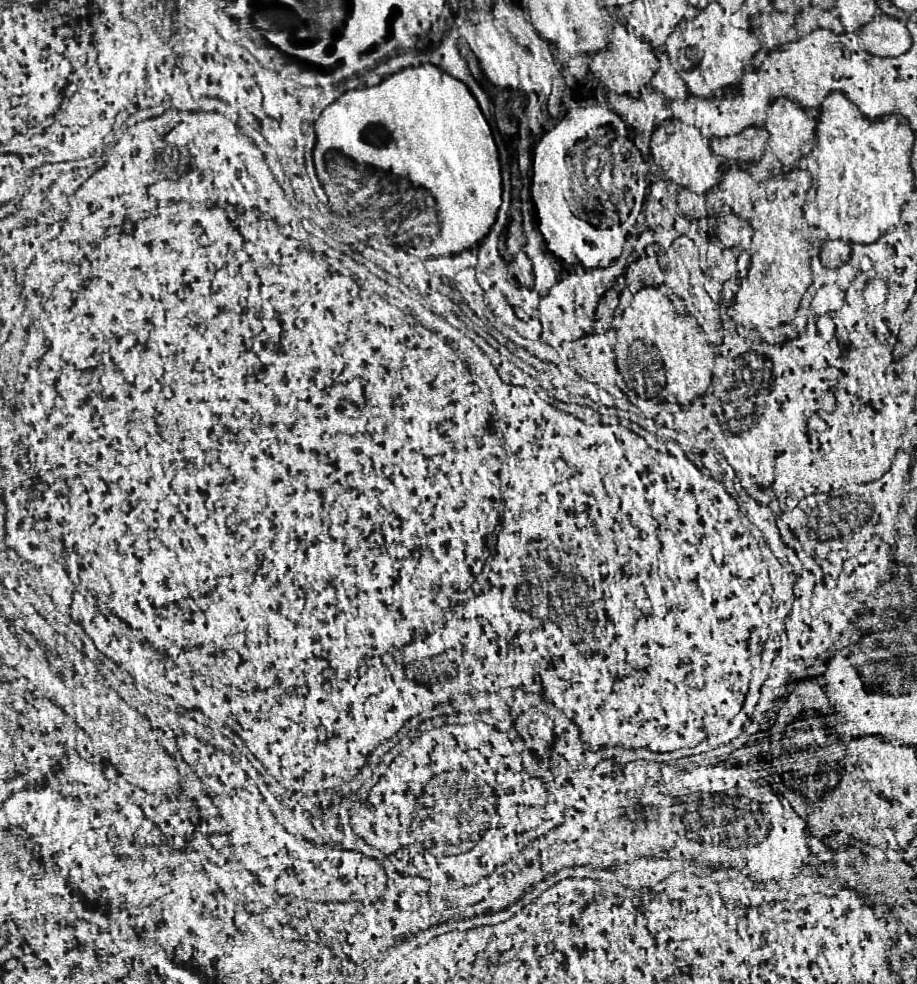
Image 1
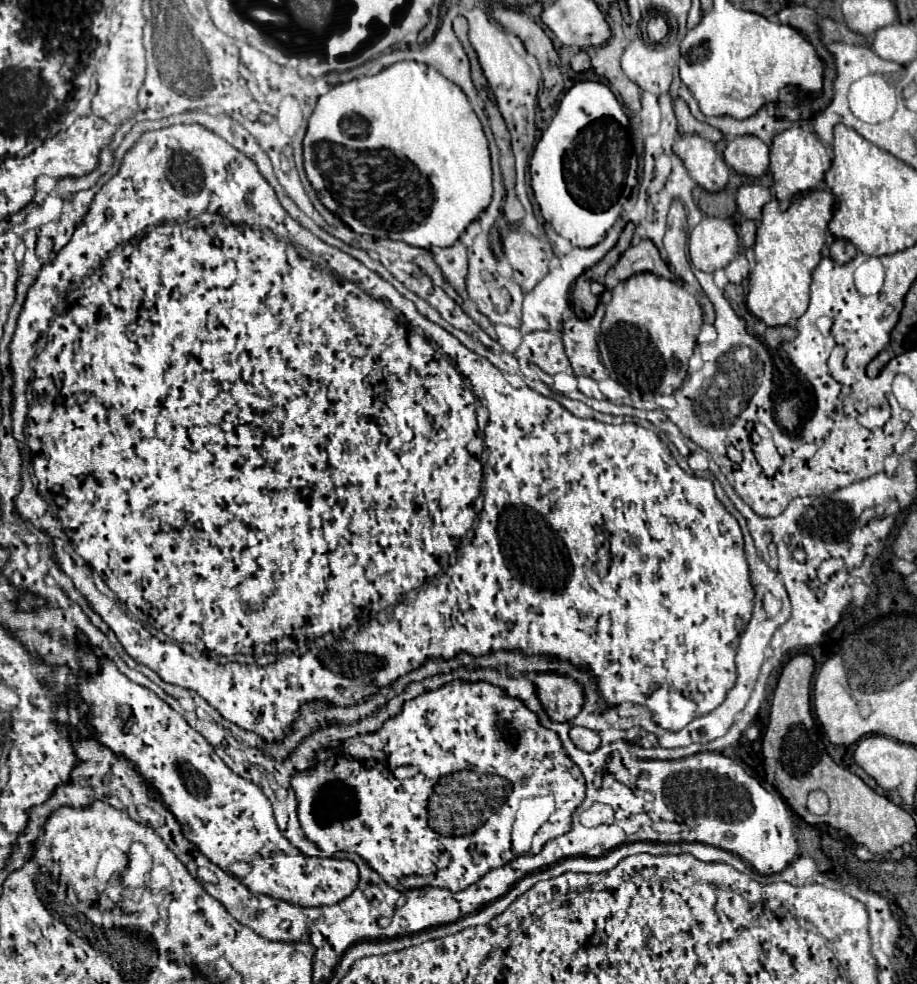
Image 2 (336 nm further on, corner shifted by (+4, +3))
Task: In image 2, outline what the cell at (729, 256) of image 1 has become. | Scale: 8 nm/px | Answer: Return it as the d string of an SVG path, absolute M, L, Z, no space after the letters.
M743 254L737 256L737 258L725 268L725 274L727 274L729 282L741 284L741 282L749 276L749 262L747 262L747 258L745 258Z

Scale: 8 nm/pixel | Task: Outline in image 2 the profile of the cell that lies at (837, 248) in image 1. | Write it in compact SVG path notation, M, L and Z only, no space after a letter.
M835 240L829 250L831 250L831 258L839 264L845 264L857 256L857 248L847 240Z

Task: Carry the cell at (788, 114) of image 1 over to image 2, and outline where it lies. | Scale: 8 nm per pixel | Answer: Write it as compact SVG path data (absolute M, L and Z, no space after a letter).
M793 126L793 128L787 128L779 134L775 134L773 144L771 144L769 170L771 170L773 180L775 180L773 188L775 188L777 200L781 204L781 210L785 210L791 204L791 198L795 194L817 188L819 182L823 180L823 174L829 170L829 166L831 166L831 156L827 152L827 148L819 140L819 136L815 132L811 132L809 128Z

